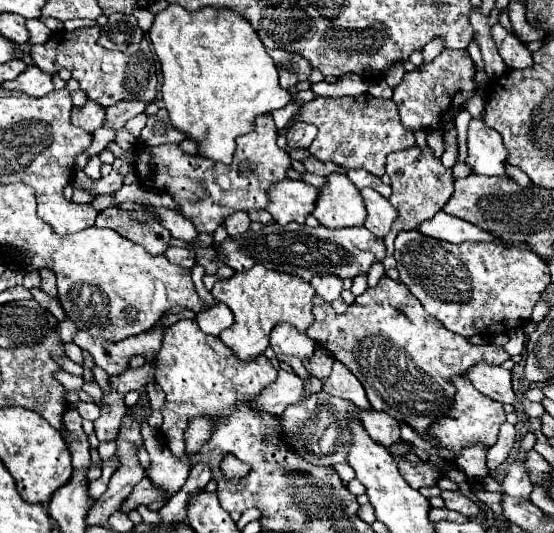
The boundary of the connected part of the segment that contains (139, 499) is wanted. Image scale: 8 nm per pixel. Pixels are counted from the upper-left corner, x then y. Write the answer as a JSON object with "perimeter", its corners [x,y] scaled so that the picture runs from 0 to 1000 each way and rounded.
{"perimeter":[[[262,893],[262,897],[244,912],[244,919],[236,923],[236,931],[222,942],[218,957],[222,957],[222,961],[233,961],[233,957],[247,953],[251,946],[273,946],[273,942],[280,942],[280,938],[287,938],[287,934],[294,934],[291,923],[287,923],[287,916]]]}

